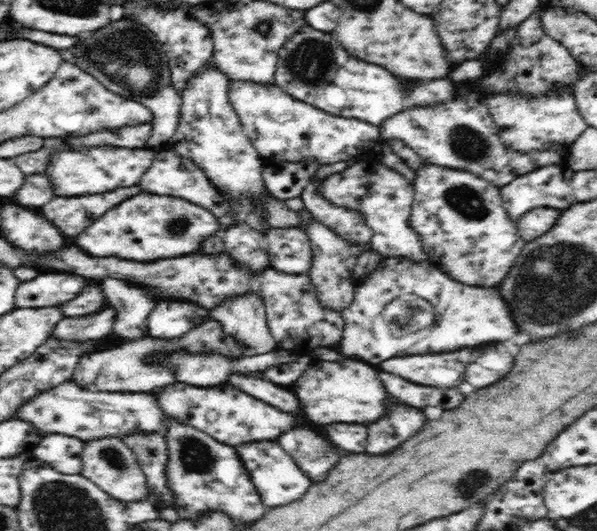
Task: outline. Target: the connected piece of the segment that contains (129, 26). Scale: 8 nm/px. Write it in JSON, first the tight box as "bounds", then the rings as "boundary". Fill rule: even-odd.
{"bounds":[70,18,183,150],"boundary":[[[121,18],[108,22],[104,29],[83,35],[80,43],[72,47],[70,53],[72,56],[78,56],[76,60],[71,60],[71,63],[94,76],[102,86],[148,107],[153,114],[153,120],[152,136],[146,142],[146,148],[162,150],[167,147],[178,128],[183,101],[179,90],[176,90],[170,79],[170,57],[156,39],[156,35],[139,22]]]}

